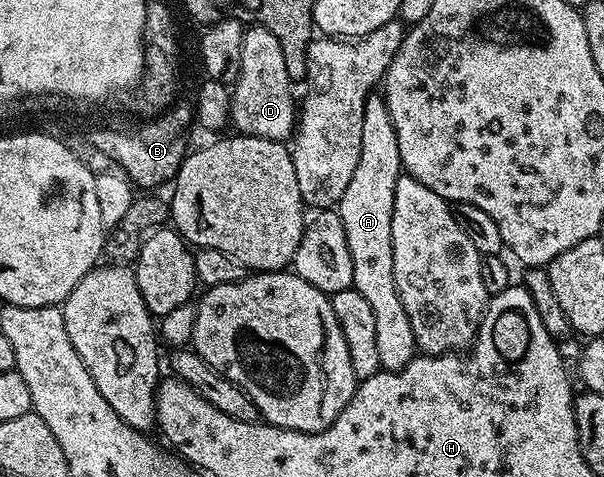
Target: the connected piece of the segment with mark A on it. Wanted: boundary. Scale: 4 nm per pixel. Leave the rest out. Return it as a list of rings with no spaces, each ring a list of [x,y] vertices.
[[[372,96],[365,104],[362,125],[361,156],[353,178],[341,196],[337,209],[341,224],[345,224],[345,240],[349,240],[349,256],[353,256],[353,289],[361,292],[373,308],[373,321],[377,327],[377,353],[385,370],[403,370],[417,357],[417,347],[409,315],[397,292],[393,272],[393,192],[401,173],[397,132],[389,116],[387,101]]]

